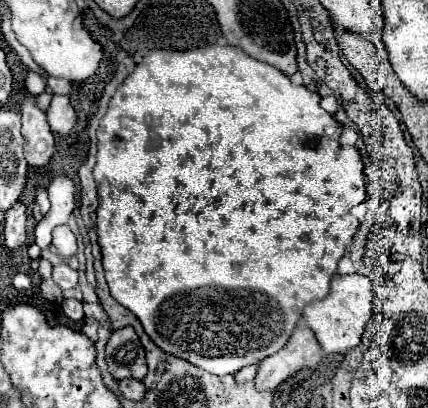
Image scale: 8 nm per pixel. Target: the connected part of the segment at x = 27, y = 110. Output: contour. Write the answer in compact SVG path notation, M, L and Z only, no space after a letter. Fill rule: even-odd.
M26 92L26 98L22 102L22 136L24 136L24 154L26 162L34 168L44 168L54 148L54 134L50 130L50 124L46 120L46 114L36 108L34 96Z

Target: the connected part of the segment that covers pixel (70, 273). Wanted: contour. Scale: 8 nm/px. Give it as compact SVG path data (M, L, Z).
M56 264L52 270L52 280L62 288L62 290L70 290L78 284L78 272L72 270L68 264Z

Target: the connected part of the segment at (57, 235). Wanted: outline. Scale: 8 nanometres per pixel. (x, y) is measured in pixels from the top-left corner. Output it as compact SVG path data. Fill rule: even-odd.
M68 224L56 226L52 232L52 246L60 256L74 256L76 254L76 236L68 228Z

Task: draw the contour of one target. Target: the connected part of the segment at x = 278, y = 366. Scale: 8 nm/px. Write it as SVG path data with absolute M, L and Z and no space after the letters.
M296 326L292 338L284 346L284 350L272 354L272 358L264 358L258 366L256 388L258 390L274 390L288 376L296 374L302 368L316 366L320 362L320 344L314 332L308 326Z

